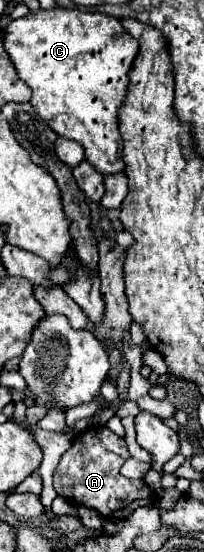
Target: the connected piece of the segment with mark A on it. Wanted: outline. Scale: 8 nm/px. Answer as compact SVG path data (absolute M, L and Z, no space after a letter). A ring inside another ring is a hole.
M90 427L76 435L72 447L62 455L54 471L54 489L60 497L72 499L78 505L96 509L104 519L128 519L138 507L158 507L152 499L152 489L144 481L132 481L120 475L120 467L130 457L126 441L112 433L108 427ZM62 477L68 477L72 487L62 487Z

